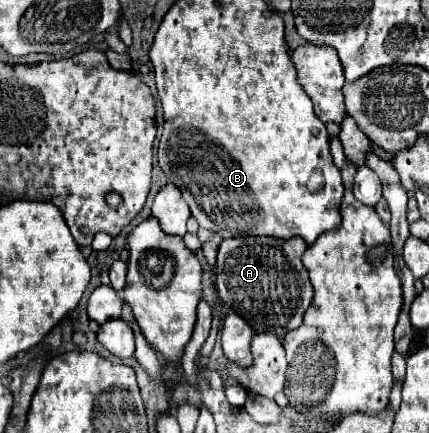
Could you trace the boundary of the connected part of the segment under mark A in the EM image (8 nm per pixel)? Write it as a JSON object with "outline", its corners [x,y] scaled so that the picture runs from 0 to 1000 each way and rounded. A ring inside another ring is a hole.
{"outline":[[[627,545],[534,550],[506,577],[506,670],[529,711],[562,725],[590,767],[627,767],[660,781],[688,762],[725,702],[730,665],[702,605],[716,559],[697,545],[678,554]]]}

